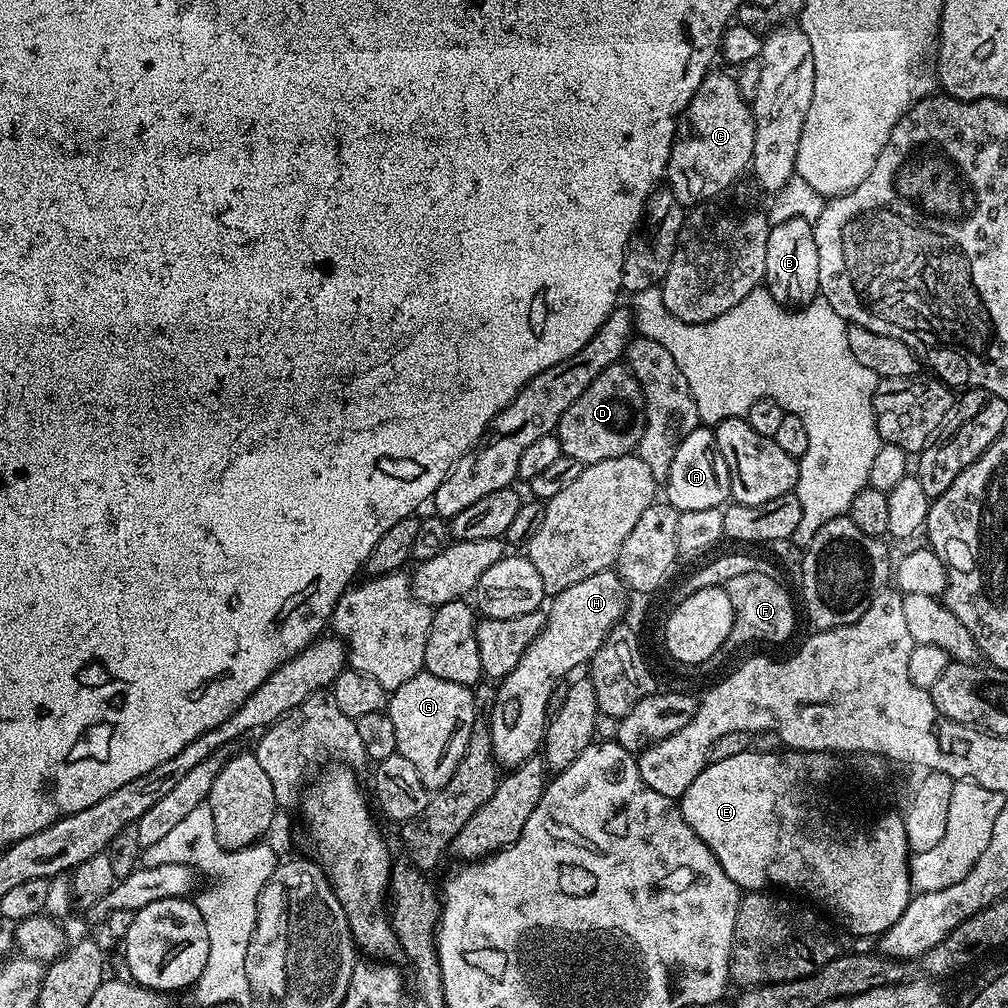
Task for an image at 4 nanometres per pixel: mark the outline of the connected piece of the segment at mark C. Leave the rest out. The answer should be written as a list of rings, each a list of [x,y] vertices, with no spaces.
[[[709,70],[702,86],[692,96],[682,117],[672,157],[666,169],[670,187],[681,204],[708,202],[724,192],[743,172],[749,171],[754,150],[756,120],[752,117],[749,101],[738,90],[731,71]]]

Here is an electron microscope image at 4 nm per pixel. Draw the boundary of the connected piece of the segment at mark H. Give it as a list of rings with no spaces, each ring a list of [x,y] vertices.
[[[609,570],[590,574],[590,578],[582,578],[582,582],[574,582],[574,586],[566,586],[566,590],[551,597],[552,604],[547,605],[546,626],[538,638],[530,642],[508,676],[499,681],[500,689],[492,704],[492,755],[501,765],[515,766],[537,755],[544,743],[544,730],[550,719],[548,703],[552,700],[556,680],[562,679],[571,668],[579,664],[587,665],[591,661],[610,630],[619,624],[624,612],[630,608],[628,596],[629,589],[621,580],[619,572]]]

